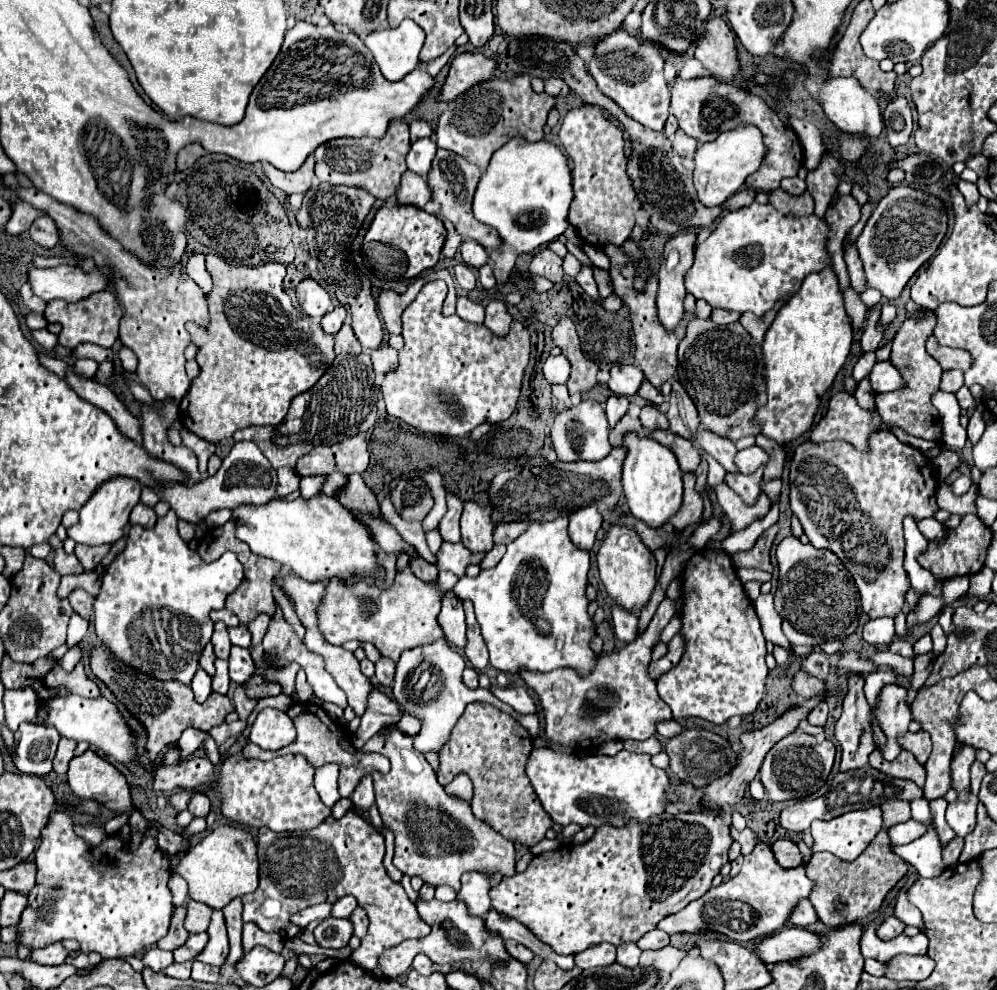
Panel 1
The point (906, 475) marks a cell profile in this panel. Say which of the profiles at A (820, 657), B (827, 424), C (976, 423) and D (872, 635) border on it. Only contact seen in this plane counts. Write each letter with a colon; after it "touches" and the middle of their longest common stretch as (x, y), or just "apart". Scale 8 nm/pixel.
A: apart
B: touches (852, 444)
C: apart
D: touches (882, 616)

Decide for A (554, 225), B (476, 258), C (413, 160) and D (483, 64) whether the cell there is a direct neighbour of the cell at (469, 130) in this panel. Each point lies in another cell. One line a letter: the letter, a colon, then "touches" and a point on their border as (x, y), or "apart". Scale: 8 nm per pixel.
A: touches (507, 143)
B: apart
C: touches (435, 142)
D: touches (470, 88)

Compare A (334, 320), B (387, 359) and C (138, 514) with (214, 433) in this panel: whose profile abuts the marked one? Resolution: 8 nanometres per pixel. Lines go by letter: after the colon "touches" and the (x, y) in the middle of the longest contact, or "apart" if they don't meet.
A: touches (324, 330)
B: apart
C: apart

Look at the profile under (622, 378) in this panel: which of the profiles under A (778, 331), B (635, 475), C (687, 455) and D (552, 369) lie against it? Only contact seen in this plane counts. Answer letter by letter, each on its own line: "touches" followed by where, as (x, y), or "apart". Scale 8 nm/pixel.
A: apart
B: apart
C: apart
D: apart

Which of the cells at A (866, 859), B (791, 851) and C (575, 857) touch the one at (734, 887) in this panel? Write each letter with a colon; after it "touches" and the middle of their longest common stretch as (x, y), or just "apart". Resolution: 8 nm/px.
A: touches (810, 879)
B: touches (780, 863)
C: touches (682, 908)

